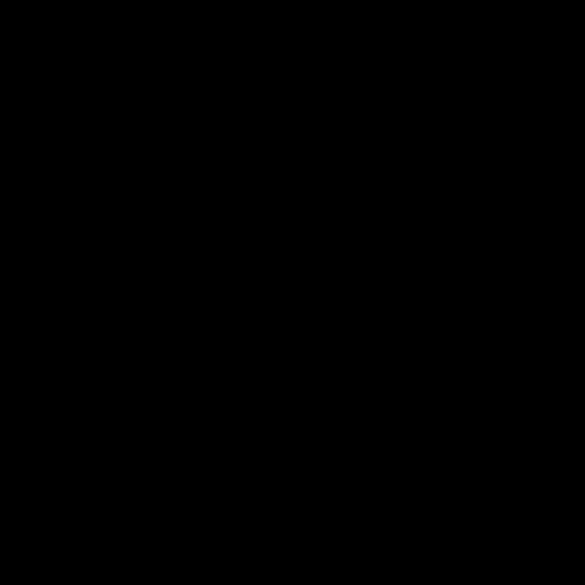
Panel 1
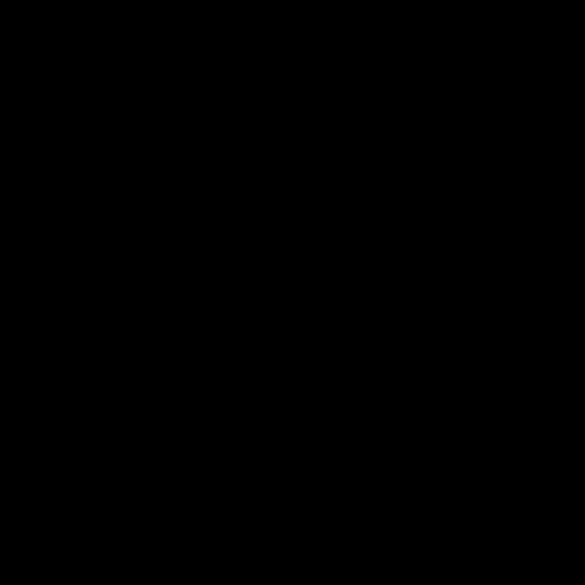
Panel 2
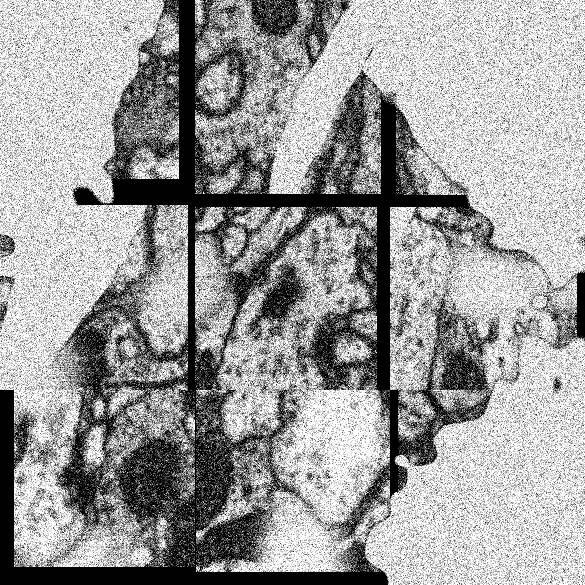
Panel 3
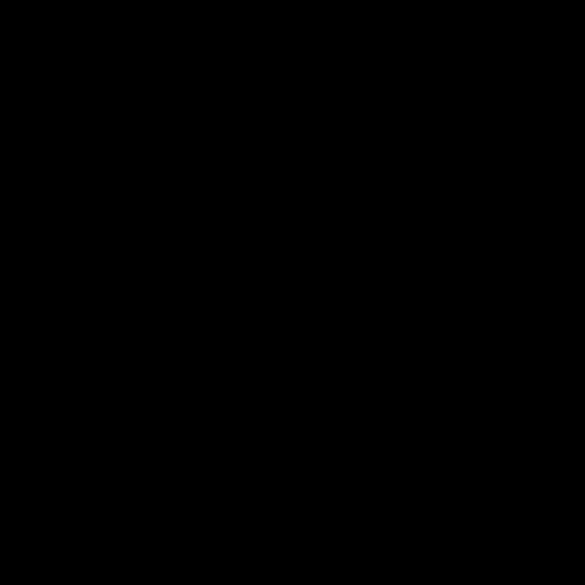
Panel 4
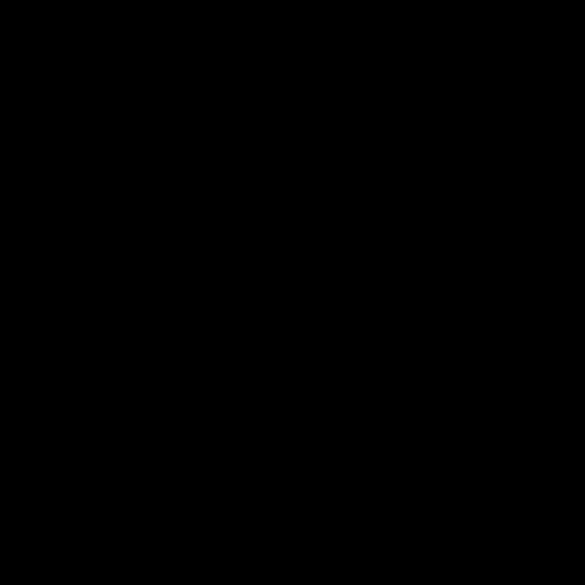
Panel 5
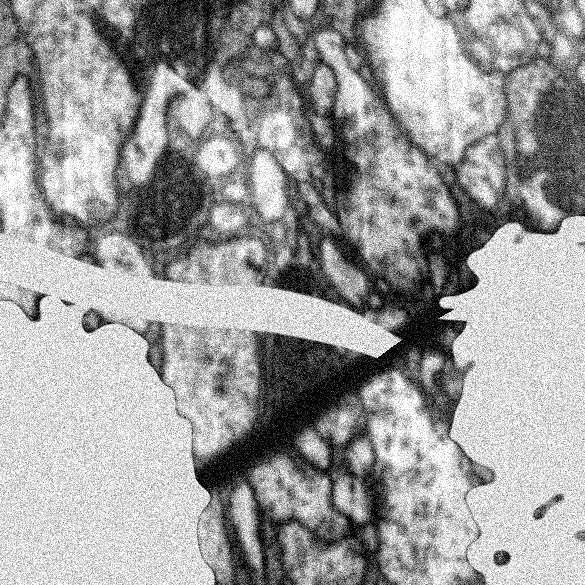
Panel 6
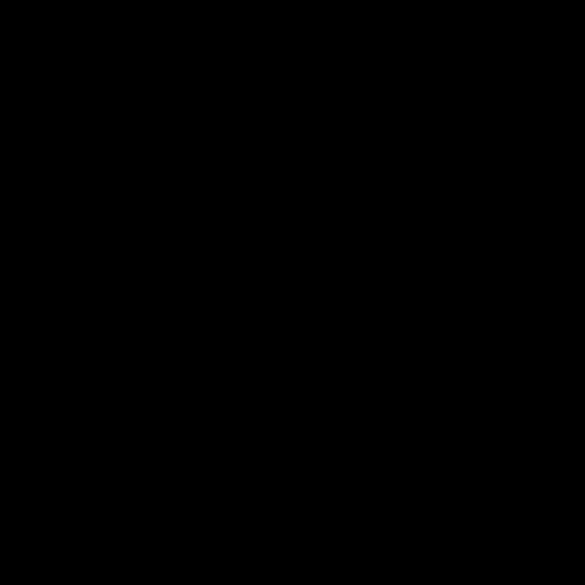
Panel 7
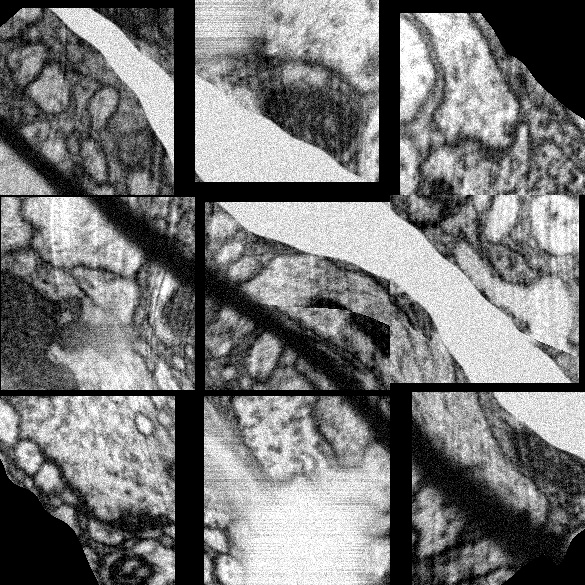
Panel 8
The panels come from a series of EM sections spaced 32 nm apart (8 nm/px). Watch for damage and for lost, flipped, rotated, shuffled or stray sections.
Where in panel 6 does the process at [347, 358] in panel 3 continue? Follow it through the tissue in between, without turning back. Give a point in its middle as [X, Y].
[349, 497]

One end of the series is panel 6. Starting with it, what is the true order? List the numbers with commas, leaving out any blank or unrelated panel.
6, 8, 3

